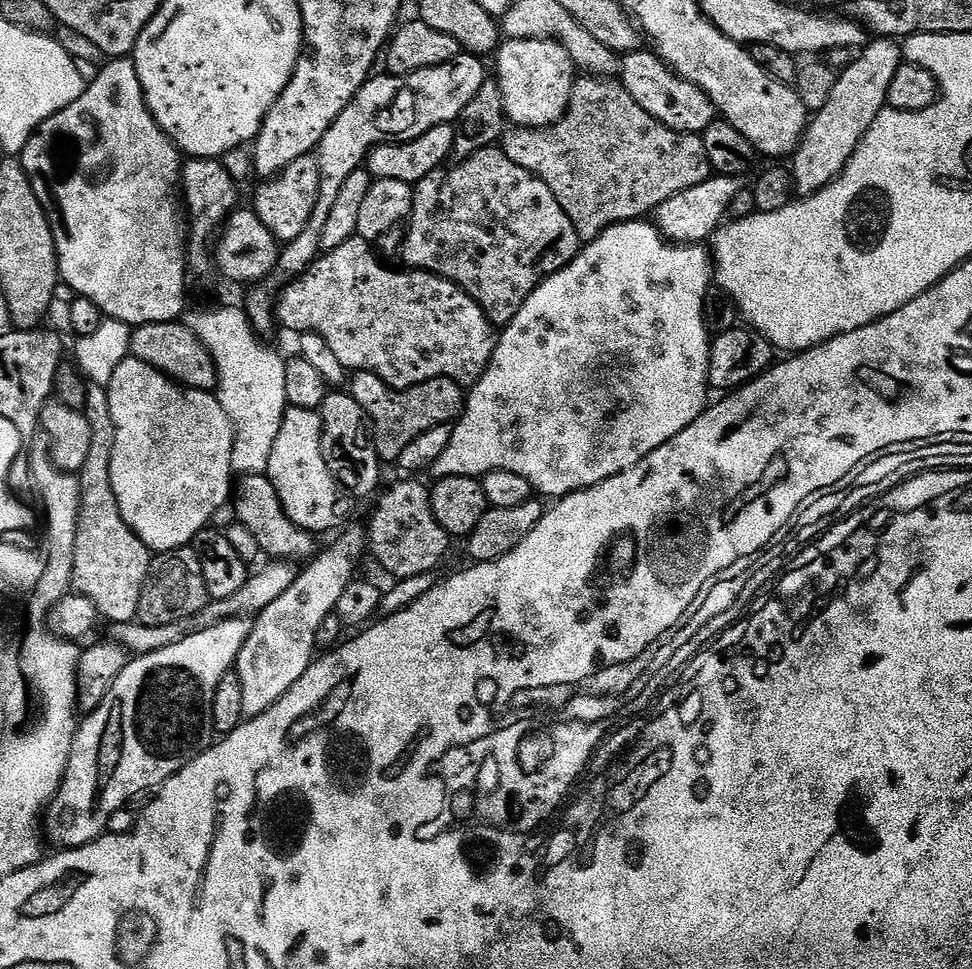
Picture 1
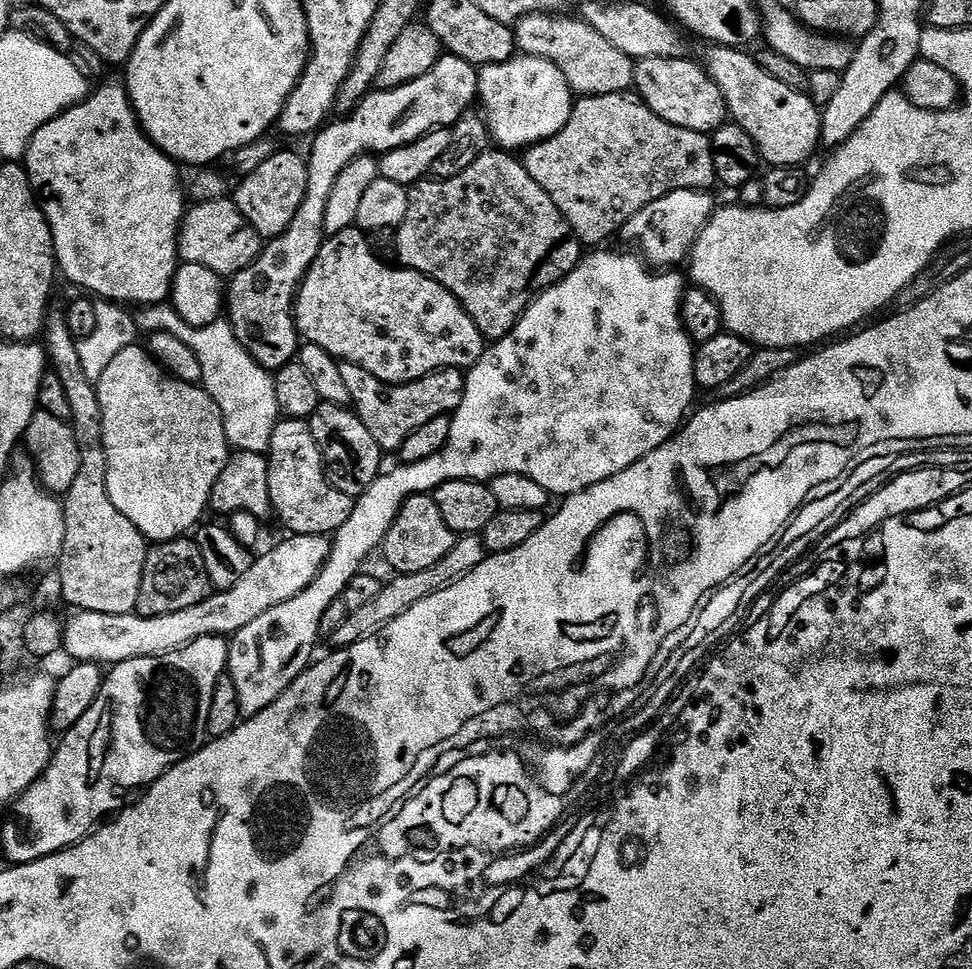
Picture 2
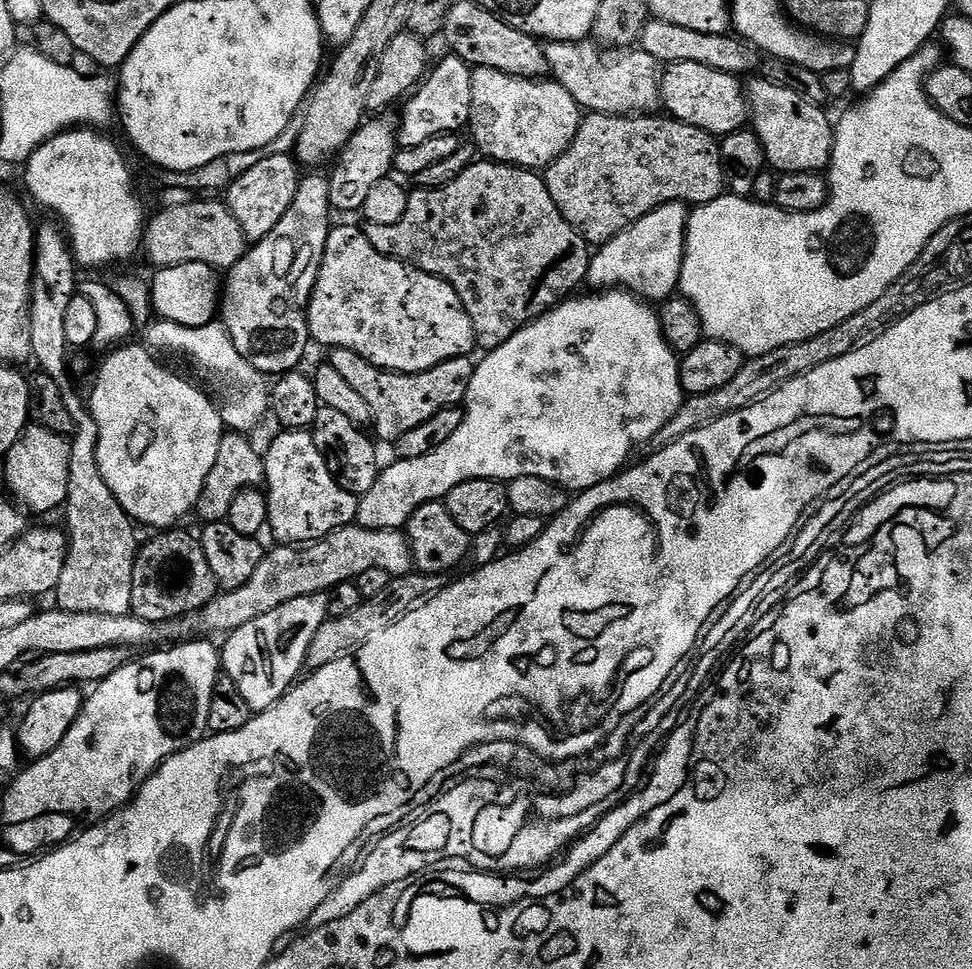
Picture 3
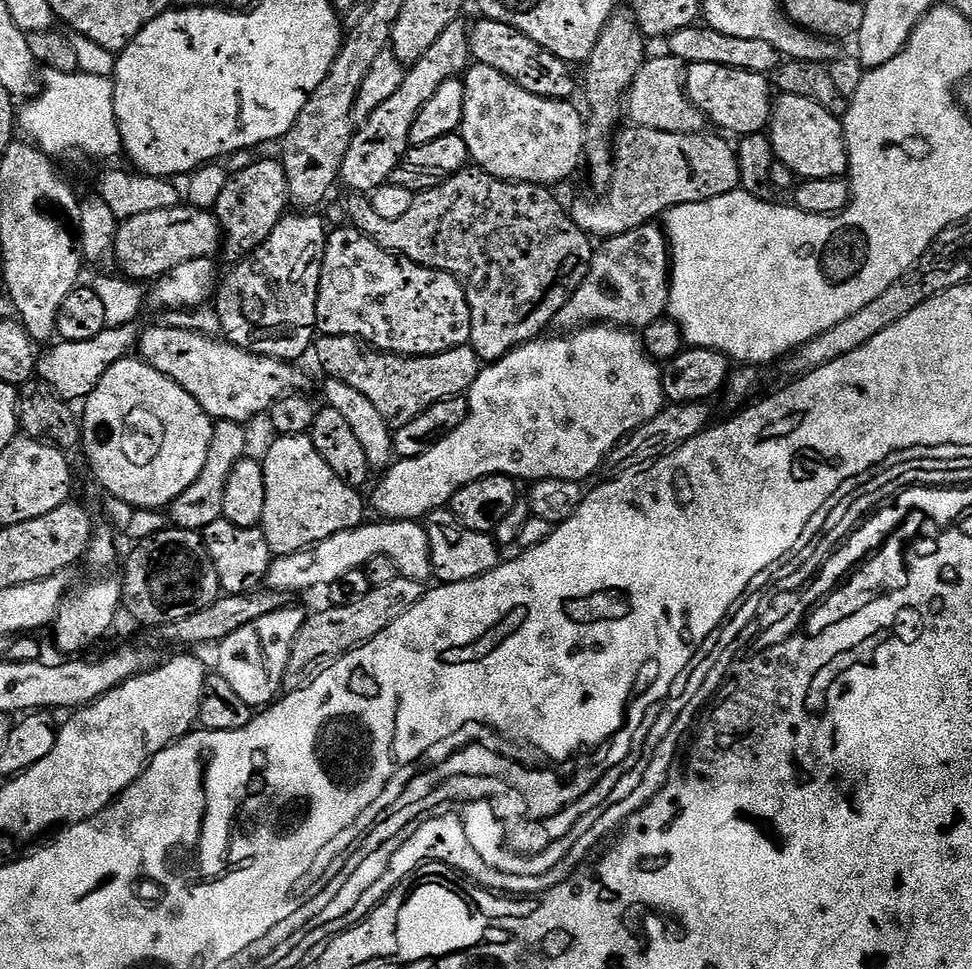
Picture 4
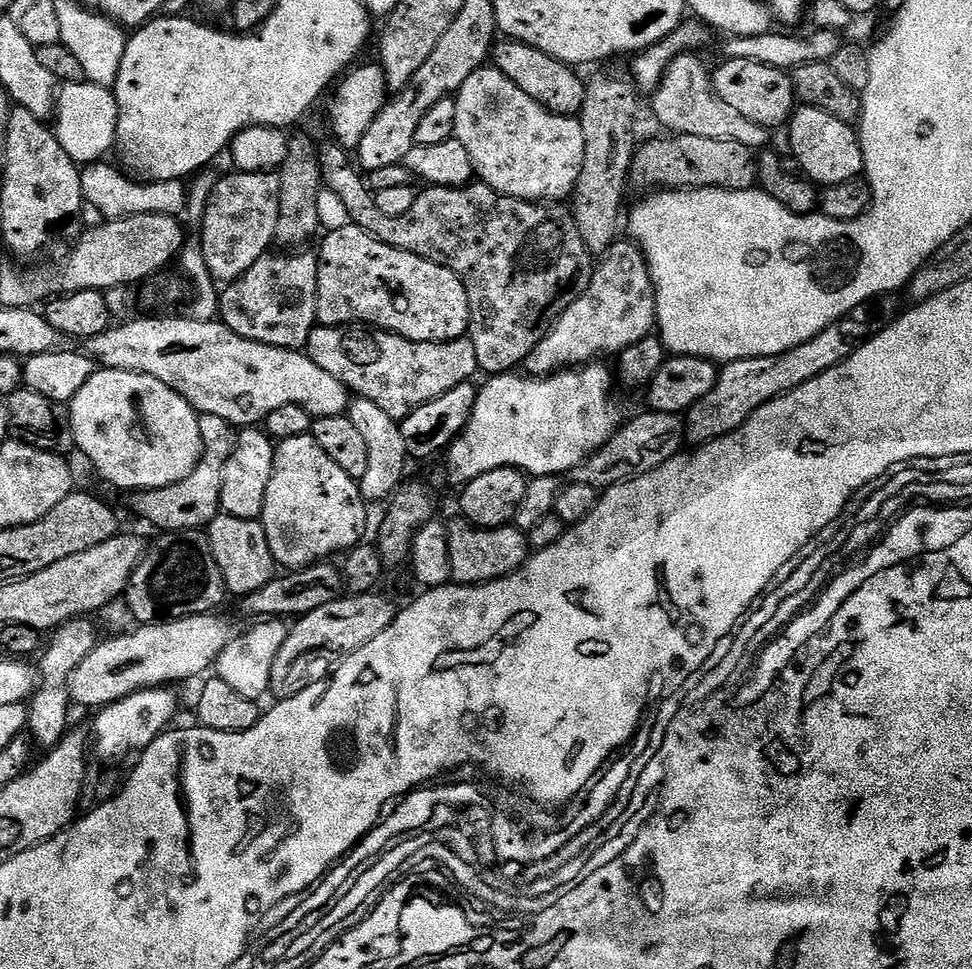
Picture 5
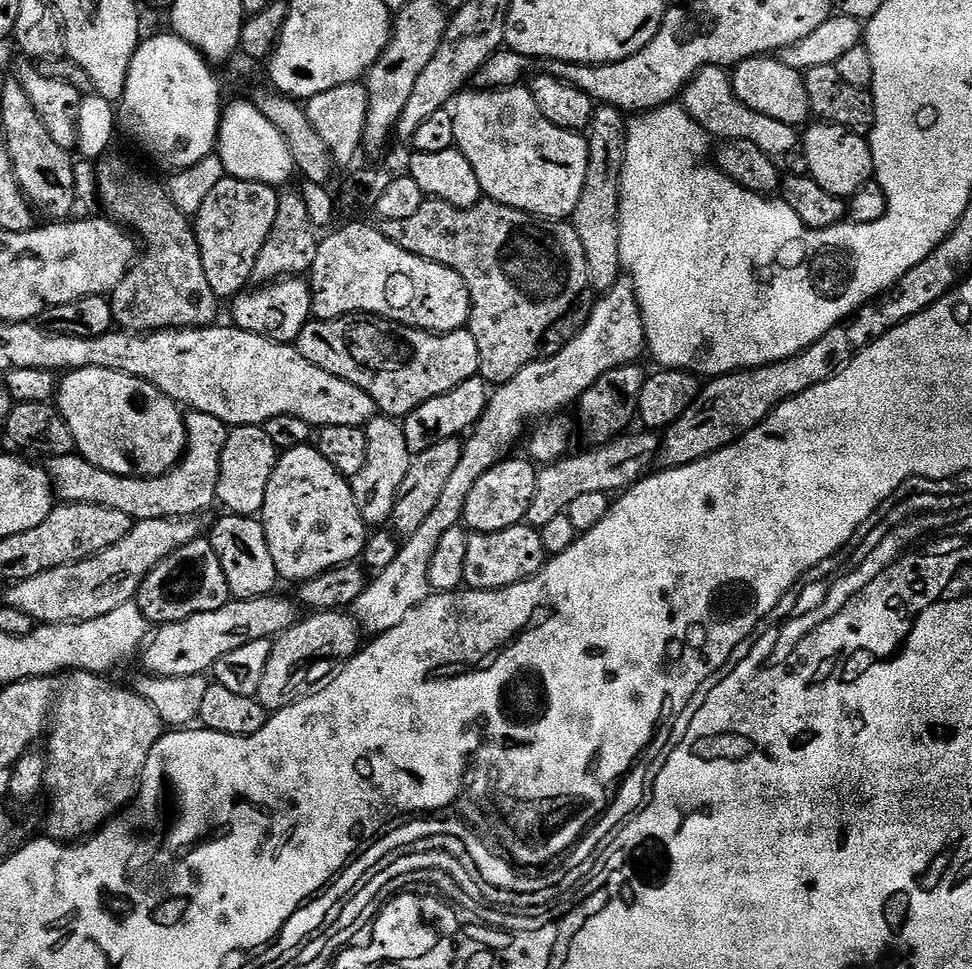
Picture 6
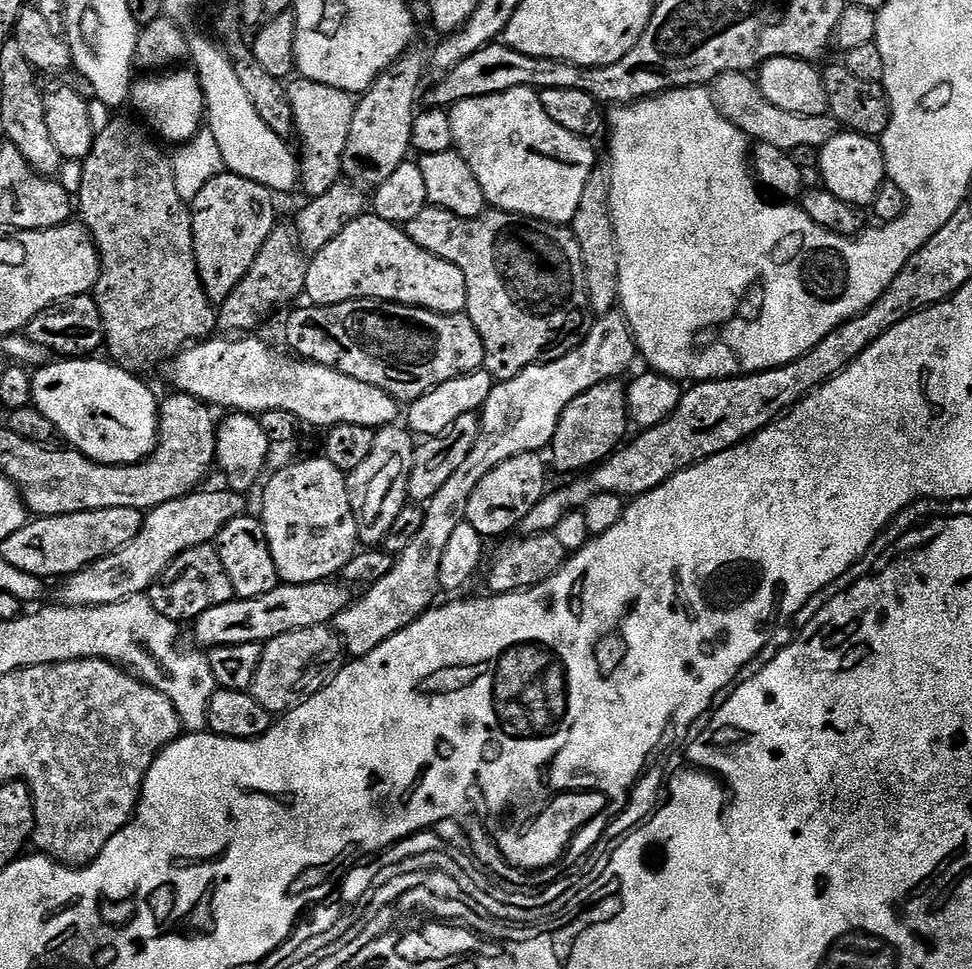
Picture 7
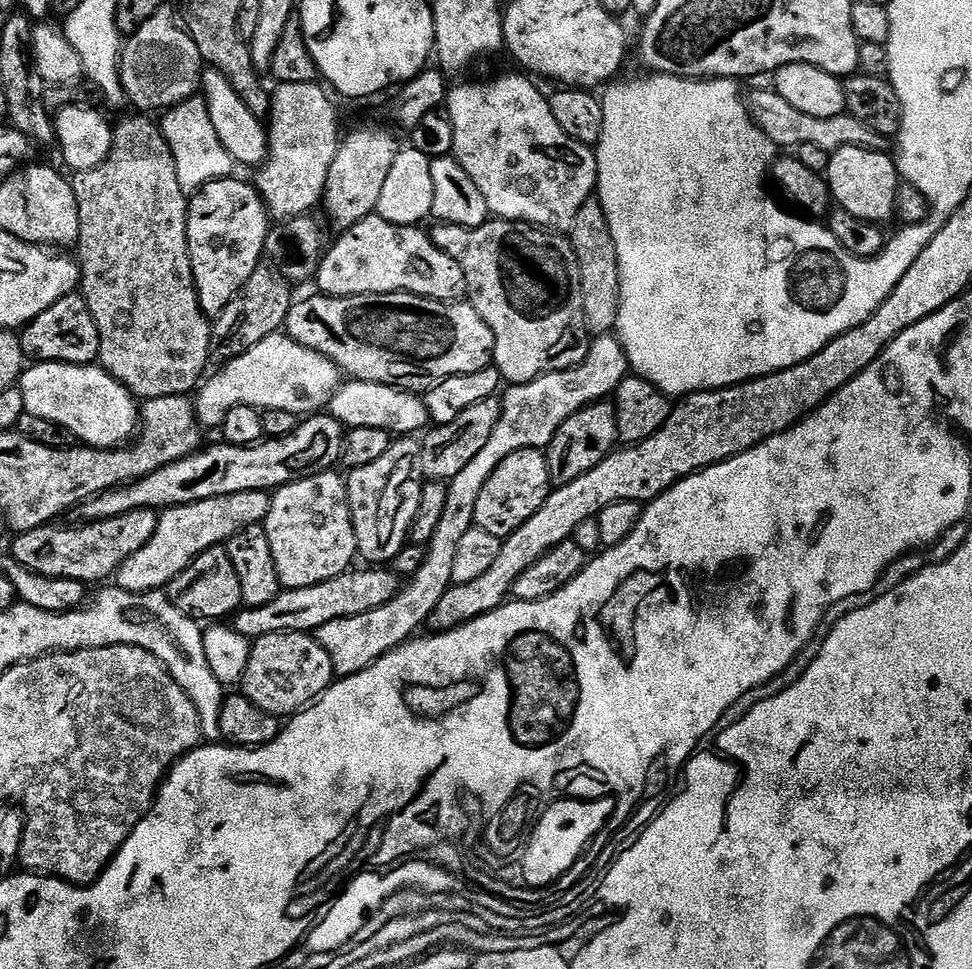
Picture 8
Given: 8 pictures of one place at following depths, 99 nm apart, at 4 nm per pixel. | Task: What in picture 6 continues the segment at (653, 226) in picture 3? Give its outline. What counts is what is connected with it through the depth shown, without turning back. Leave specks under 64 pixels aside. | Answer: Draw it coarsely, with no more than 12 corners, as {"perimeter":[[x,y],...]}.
{"perimeter":[[621,278],[553,356],[489,395],[426,522],[352,603],[369,637],[428,599],[442,534],[526,422],[645,355]]}

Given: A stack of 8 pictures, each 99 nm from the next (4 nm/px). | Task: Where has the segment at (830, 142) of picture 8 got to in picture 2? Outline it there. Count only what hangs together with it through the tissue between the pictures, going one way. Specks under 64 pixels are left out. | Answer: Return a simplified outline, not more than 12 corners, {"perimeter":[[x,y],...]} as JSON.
{"perimeter":[[575,15],[514,25],[523,55],[546,58],[573,93],[633,87],[636,66]]}

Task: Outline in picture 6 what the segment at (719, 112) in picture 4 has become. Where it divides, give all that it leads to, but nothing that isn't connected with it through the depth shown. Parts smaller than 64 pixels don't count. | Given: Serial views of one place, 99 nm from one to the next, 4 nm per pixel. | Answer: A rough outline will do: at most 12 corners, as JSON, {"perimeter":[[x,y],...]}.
{"perimeter":[[771,55],[735,65],[734,94],[750,110],[809,123],[804,77]]}

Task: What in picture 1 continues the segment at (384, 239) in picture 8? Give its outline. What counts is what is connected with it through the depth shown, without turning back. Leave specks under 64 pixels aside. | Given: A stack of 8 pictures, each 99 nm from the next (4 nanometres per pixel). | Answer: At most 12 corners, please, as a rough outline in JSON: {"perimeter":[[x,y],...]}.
{"perimeter":[[354,235],[274,304],[392,388],[475,384],[494,325]]}

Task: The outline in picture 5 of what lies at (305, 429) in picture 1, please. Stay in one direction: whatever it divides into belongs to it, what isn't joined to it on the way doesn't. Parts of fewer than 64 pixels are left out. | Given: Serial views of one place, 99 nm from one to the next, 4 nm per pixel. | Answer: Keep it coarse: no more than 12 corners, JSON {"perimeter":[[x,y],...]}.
{"perimeter":[[311,434],[275,445],[259,521],[284,570],[365,539],[357,480]]}

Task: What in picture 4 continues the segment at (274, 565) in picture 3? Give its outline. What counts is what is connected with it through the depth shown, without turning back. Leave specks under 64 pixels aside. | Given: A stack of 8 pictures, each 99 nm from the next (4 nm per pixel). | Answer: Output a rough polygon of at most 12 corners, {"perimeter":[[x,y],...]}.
{"perimeter":[[419,520],[365,522],[275,557],[267,587],[324,590],[388,556],[401,576],[431,581]]}

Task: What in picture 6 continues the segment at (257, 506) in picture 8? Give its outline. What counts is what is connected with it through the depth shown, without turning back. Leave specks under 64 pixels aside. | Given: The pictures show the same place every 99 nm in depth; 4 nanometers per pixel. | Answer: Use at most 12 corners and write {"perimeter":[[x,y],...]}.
{"perimeter":[[194,516],[137,520],[122,542],[15,581],[37,625],[135,601],[162,558],[201,539]]}

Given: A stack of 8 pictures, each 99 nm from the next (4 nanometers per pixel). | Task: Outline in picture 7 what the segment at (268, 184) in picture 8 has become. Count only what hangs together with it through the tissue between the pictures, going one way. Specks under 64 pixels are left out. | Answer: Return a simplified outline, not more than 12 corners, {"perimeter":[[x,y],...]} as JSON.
{"perimeter":[[303,78],[287,89],[309,197],[341,183],[356,100]]}

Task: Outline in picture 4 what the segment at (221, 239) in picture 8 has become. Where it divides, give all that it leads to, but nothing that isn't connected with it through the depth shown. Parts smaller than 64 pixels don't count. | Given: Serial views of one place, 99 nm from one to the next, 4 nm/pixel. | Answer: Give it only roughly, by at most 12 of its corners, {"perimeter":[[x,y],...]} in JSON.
{"perimeter":[[279,159],[225,179],[214,209],[239,262],[289,211]]}

